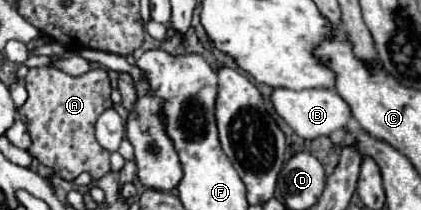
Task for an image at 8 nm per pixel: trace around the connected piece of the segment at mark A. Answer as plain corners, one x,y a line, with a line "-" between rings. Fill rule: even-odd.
43,66
29,68
25,80
29,96
25,104
17,108
17,114
31,134
31,146
27,152
43,166
53,168
53,172
67,182
83,172
89,172
93,180
103,178
111,170
109,152
95,140
95,122
101,112
113,106
107,70
95,68
81,76
69,76
55,66

